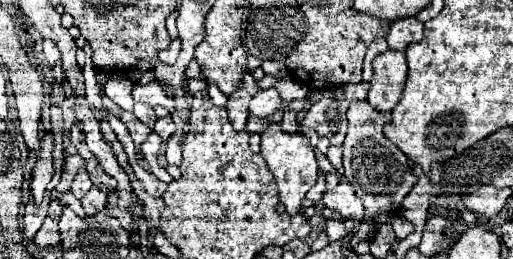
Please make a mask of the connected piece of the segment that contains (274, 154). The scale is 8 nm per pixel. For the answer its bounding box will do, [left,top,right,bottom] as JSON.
[261,125,317,215]

